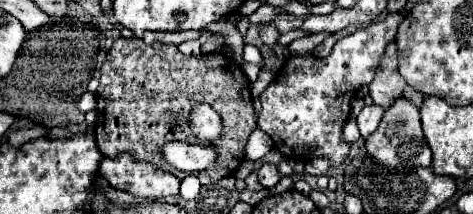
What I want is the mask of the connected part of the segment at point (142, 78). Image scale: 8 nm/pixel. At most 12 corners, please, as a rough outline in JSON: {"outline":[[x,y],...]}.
{"outline":[[121,37],[101,65],[95,141],[105,157],[187,173],[195,101],[223,119],[211,185],[239,169],[257,127],[229,55],[187,57]]}

